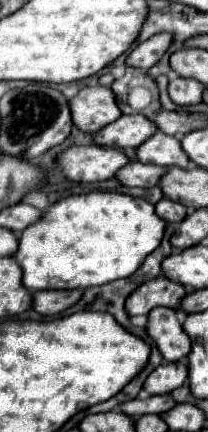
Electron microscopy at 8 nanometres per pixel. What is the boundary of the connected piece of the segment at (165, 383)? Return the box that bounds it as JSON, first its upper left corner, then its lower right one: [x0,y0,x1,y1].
[144,361,188,395]

